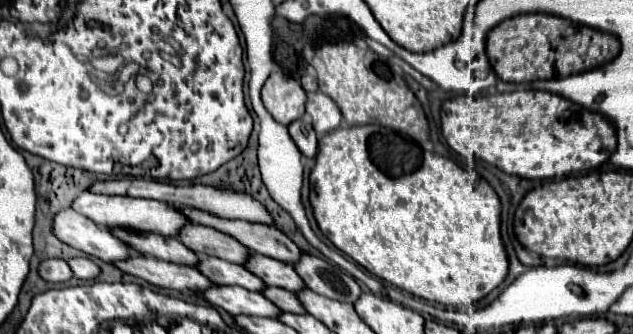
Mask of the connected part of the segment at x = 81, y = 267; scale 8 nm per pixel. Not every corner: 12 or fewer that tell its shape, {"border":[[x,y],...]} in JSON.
{"border":[[72,258],[76,278],[94,280],[100,268],[90,258]]}

